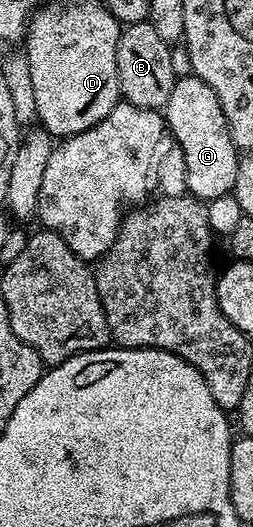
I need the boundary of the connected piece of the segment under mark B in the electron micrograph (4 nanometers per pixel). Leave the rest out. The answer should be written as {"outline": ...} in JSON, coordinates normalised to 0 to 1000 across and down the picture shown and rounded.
{"outline":[[[593,40],[502,44],[470,61],[462,78],[462,154],[470,178],[490,190],[573,207],[656,205],[668,176],[700,148],[692,120],[676,114],[680,91],[605,55]]]}

